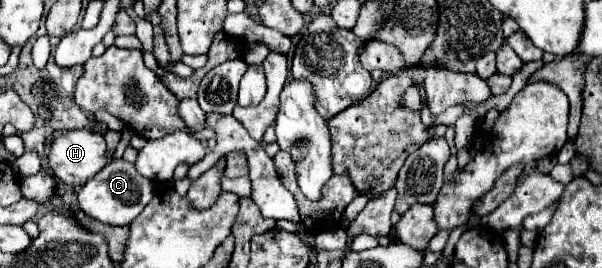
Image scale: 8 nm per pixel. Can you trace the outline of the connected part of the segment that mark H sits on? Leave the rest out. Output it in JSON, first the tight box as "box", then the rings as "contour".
{"box":[49,130,105,188],"contour":[[[93,130],[63,132],[51,142],[49,168],[65,184],[79,188],[105,164],[105,138]]]}

